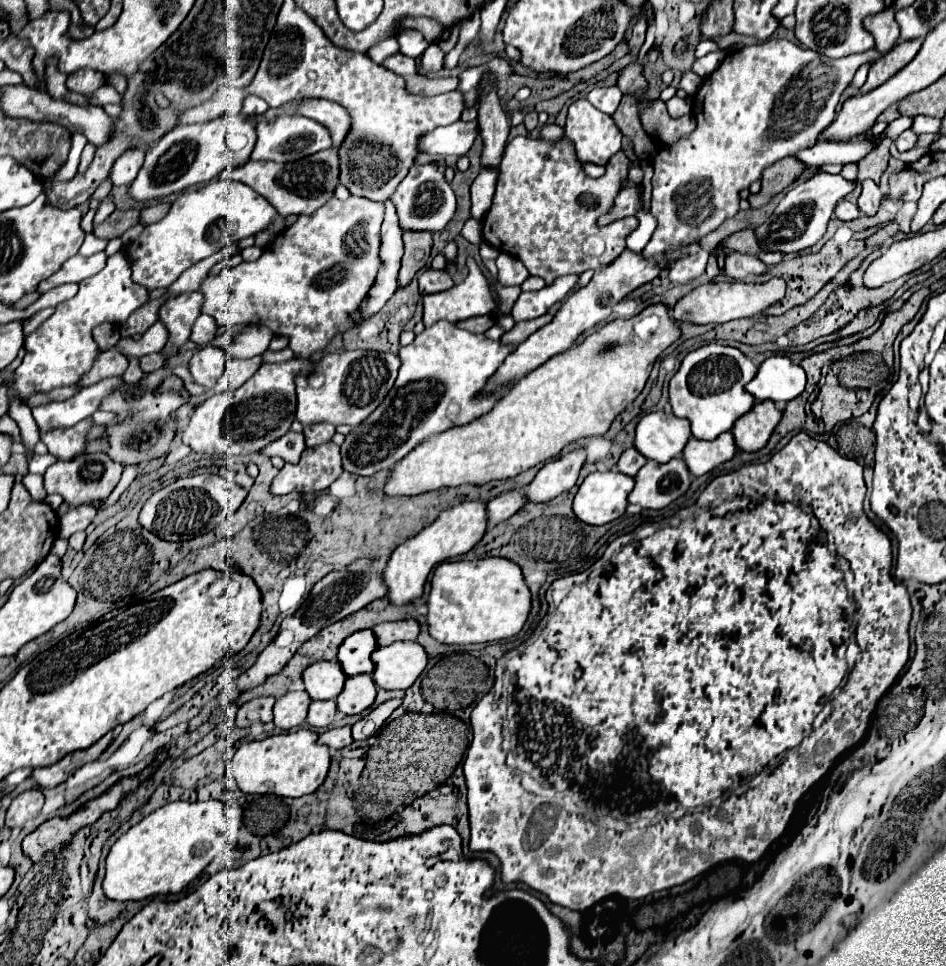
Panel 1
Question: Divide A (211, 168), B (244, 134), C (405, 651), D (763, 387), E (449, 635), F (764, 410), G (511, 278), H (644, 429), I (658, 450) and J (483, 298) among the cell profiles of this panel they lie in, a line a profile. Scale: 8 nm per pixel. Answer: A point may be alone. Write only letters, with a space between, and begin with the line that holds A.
A B
C
D
E
F
G
H I
J

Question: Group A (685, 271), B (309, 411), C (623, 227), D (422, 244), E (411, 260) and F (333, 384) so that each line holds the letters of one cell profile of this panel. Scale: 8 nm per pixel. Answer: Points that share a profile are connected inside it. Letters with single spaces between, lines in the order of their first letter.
A
B F
C
D E

